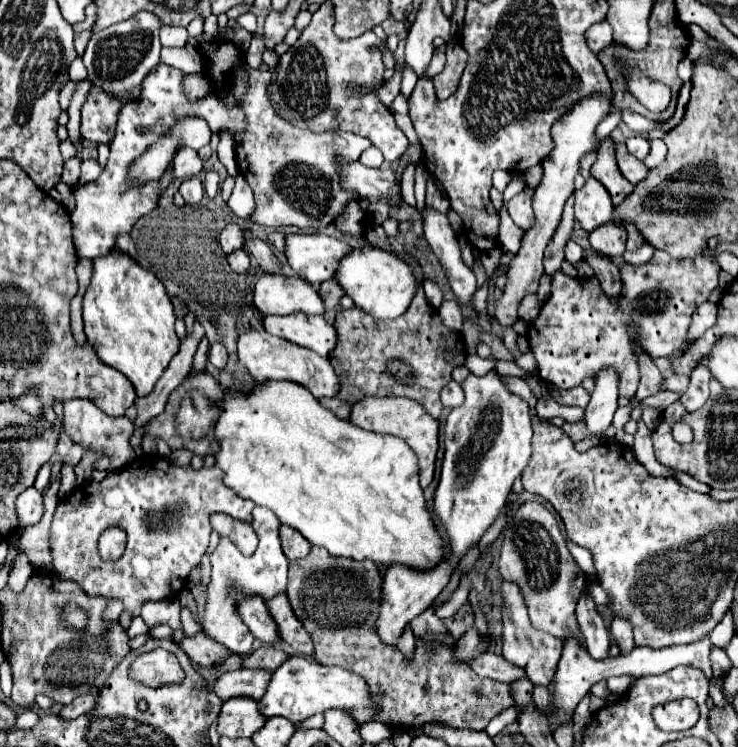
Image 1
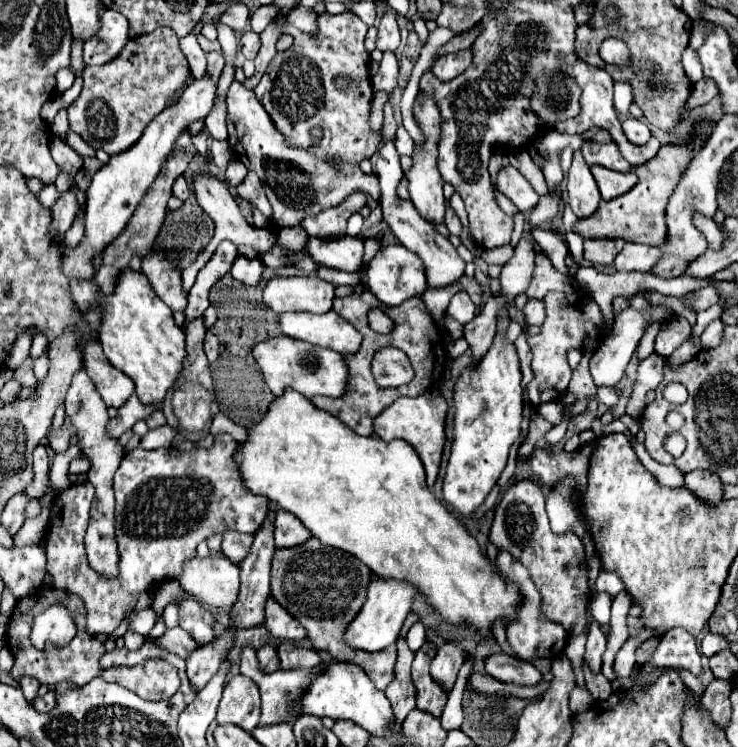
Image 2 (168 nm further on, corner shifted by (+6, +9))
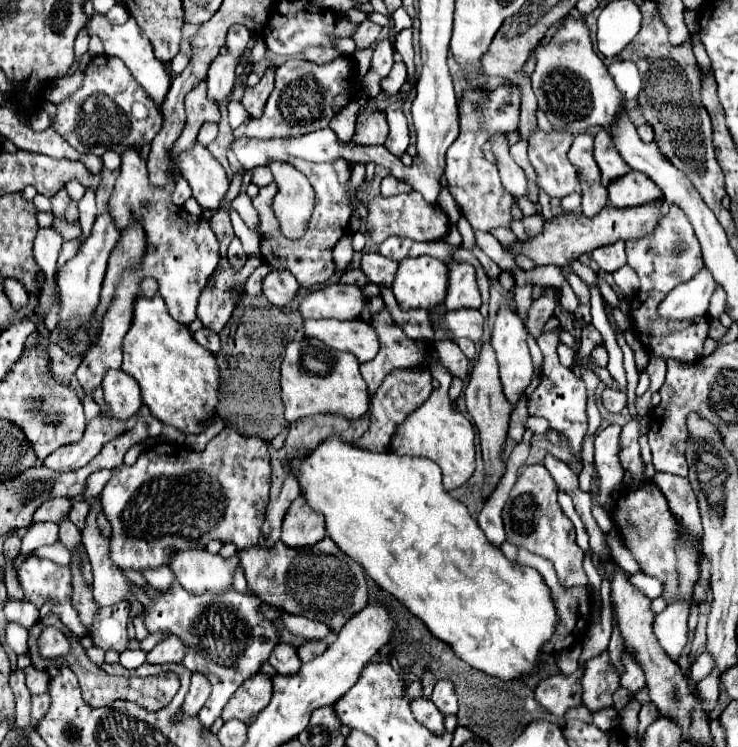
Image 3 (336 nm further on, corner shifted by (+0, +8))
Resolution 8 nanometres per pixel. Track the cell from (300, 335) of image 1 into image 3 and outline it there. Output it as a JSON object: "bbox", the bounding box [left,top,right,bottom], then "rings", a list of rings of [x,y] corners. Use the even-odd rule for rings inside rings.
{"bbox":[305,319,379,363],"rings":[[[307,319],[305,337],[315,337],[321,343],[353,353],[359,363],[371,361],[379,351],[379,341],[375,331],[361,319],[337,321],[337,319]]]}

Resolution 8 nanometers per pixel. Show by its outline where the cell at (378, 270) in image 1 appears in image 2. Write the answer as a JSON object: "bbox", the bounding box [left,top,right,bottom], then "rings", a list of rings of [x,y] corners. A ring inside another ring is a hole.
{"bbox":[365,244,427,306],"rings":[[[393,244],[393,246],[385,246],[381,248],[375,258],[369,262],[369,266],[365,268],[365,290],[373,292],[385,306],[397,306],[405,300],[409,300],[411,296],[421,296],[427,290],[427,278],[425,278],[425,266],[421,262],[421,258],[413,252],[409,252],[405,246],[401,244]]]}

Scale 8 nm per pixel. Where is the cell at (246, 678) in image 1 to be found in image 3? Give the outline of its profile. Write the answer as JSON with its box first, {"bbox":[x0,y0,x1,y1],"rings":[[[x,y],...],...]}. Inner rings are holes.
{"bbox":[269,643,301,675],"rings":[[[289,643],[275,645],[275,651],[271,651],[271,655],[269,655],[269,663],[277,669],[277,673],[283,673],[283,675],[297,673],[301,667],[301,661],[297,657],[297,649]]]}

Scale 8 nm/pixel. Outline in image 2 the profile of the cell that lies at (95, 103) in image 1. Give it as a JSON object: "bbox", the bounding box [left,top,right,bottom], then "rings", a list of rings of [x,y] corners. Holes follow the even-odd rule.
{"bbox":[67,30,193,154],"rings":[[[155,30],[145,38],[127,42],[119,58],[103,66],[85,66],[85,84],[79,98],[67,108],[71,130],[93,150],[117,154],[129,150],[141,138],[145,126],[165,110],[177,88],[193,80],[173,30]]]}

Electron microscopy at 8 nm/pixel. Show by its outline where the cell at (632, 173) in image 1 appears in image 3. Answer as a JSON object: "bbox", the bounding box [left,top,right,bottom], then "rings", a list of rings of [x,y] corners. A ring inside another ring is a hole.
{"bbox":[595,129,631,185],"rings":[[[601,129],[597,135],[595,135],[595,161],[601,169],[601,177],[603,177],[603,185],[607,185],[609,181],[617,179],[617,177],[623,177],[631,171],[631,167],[627,167],[627,163],[623,163],[621,155],[617,153],[613,141],[611,141],[611,135]]]}

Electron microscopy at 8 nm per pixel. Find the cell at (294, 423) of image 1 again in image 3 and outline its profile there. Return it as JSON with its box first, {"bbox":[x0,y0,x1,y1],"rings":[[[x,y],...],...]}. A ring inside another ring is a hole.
{"bbox":[291,439,557,679],"rings":[[[327,439],[327,443],[319,443],[319,447],[315,447],[315,451],[311,451],[311,455],[307,455],[307,459],[291,459],[291,471],[293,475],[299,479],[301,485],[301,497],[305,499],[305,503],[313,509],[319,511],[325,517],[325,531],[327,535],[357,563],[363,565],[363,569],[367,571],[367,575],[387,593],[395,595],[407,609],[411,609],[413,615],[417,615],[427,627],[429,631],[449,643],[453,647],[453,651],[467,661],[471,667],[485,671],[489,675],[497,675],[499,679],[515,679],[515,677],[523,677],[527,673],[531,673],[537,663],[539,663],[539,655],[541,655],[541,645],[545,641],[551,639],[551,633],[555,631],[555,623],[557,623],[557,615],[555,615],[555,607],[551,601],[551,593],[547,589],[547,585],[543,583],[541,575],[531,569],[531,567],[519,567],[515,563],[511,563],[499,547],[491,545],[487,541],[487,537],[483,535],[483,531],[479,529],[477,521],[469,515],[467,507],[453,499],[441,485],[441,469],[439,465],[435,465],[431,459],[423,459],[423,457],[407,457],[407,455],[395,455],[393,451],[385,451],[385,453],[375,453],[375,451],[367,451],[363,447],[355,447],[353,443],[349,445],[343,439]]]}

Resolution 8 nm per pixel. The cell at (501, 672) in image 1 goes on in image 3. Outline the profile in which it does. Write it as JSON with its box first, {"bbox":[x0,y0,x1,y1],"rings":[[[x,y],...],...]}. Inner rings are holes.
{"bbox":[535,669,581,717],"rings":[[[581,669],[575,671],[571,677],[565,677],[561,673],[551,675],[547,679],[541,679],[535,687],[535,699],[553,715],[563,717],[563,713],[569,707],[575,707],[581,703]]]}

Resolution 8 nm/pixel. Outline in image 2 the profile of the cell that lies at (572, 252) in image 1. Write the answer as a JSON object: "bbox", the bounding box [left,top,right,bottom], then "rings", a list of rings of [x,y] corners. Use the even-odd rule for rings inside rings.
{"bbox":[533,228,574,277],"rings":[[[535,228],[533,238],[535,238],[535,242],[545,250],[545,254],[549,254],[549,260],[553,260],[553,266],[555,266],[561,274],[570,277],[574,276],[569,272],[569,268],[567,268],[567,264],[565,264],[565,258],[567,258],[567,254],[569,254],[569,250],[567,250],[565,242],[563,242],[555,232],[551,232],[549,228]]]}

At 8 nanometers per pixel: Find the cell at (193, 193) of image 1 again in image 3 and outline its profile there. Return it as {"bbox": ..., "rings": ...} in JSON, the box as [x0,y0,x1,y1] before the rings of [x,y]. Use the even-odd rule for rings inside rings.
{"bbox":[171,177,191,205],"rings":[[[179,177],[179,179],[177,179],[177,185],[175,185],[175,191],[173,191],[173,195],[171,195],[171,201],[173,201],[175,205],[183,205],[189,197],[191,197],[191,187],[189,187],[189,183],[187,183],[183,177]]]}

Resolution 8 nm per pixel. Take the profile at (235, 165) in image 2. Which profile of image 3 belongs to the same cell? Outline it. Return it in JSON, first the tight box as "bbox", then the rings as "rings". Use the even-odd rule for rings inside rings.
{"bbox":[251,167,273,187],"rings":[[[255,167],[251,171],[251,183],[255,183],[257,187],[269,185],[269,183],[273,183],[273,175],[271,175],[271,171],[267,171],[267,167]]]}

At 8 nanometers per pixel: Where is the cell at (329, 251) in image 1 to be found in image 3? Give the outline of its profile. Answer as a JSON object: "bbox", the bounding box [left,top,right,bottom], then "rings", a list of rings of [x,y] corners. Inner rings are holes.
{"bbox":[361,251,397,285],"rings":[[[367,251],[361,259],[361,271],[377,285],[391,285],[397,271],[397,261],[387,259],[377,251]]]}

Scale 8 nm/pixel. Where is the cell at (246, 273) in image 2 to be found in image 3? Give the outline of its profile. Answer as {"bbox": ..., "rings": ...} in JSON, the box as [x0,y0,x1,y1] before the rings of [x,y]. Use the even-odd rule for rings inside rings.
{"bbox":[263,271,299,307],"rings":[[[271,271],[263,279],[263,295],[275,307],[285,307],[297,293],[299,283],[289,271]]]}

